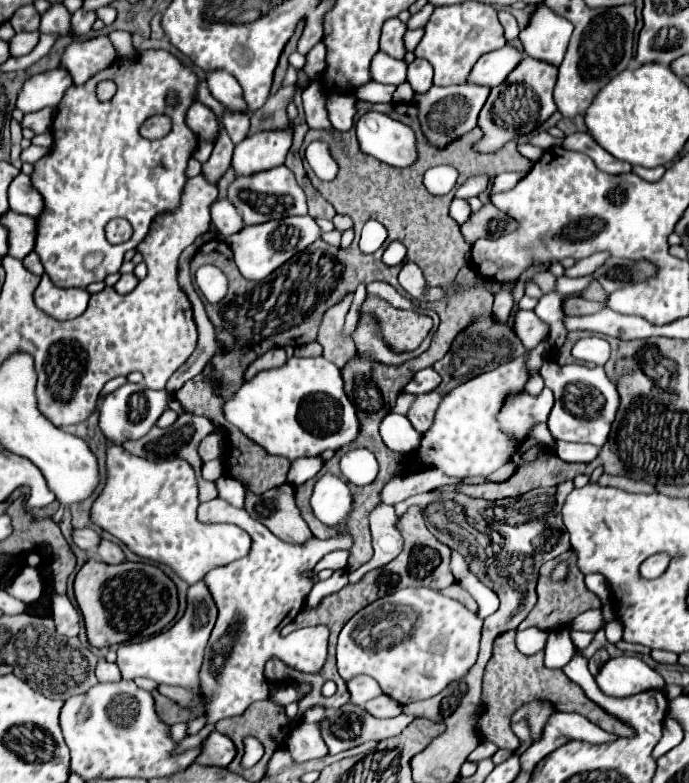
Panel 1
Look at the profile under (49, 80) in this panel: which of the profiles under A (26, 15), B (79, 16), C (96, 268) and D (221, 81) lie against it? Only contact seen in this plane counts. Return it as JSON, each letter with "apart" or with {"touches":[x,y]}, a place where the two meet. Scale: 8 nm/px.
{"A":"apart","B":"apart","C":{"touches":[63,94]},"D":"apart"}

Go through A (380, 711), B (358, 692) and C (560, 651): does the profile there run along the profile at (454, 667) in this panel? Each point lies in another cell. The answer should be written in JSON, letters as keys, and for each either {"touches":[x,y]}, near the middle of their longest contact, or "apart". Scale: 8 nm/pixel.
{"A":{"touches":[393,699]},"B":{"touches":[369,677]},"C":"apart"}

